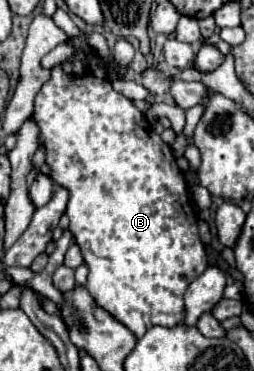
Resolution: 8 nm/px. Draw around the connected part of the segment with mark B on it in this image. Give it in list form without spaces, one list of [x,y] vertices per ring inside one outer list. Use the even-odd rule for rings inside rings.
[[[71,39],[71,45],[77,47],[77,59],[73,63],[61,63],[57,67],[53,67],[51,79],[41,87],[41,91],[35,97],[35,111],[33,111],[33,119],[37,121],[39,129],[41,129],[41,143],[47,149],[47,163],[51,165],[51,179],[63,187],[69,189],[69,203],[67,203],[67,217],[71,221],[69,231],[75,237],[75,243],[81,247],[85,265],[89,267],[89,275],[87,275],[87,291],[91,293],[91,297],[97,301],[99,307],[103,307],[107,313],[111,313],[119,323],[123,323],[137,339],[141,339],[145,335],[145,331],[153,325],[163,325],[163,327],[175,327],[179,323],[183,323],[185,319],[185,303],[183,303],[183,293],[185,287],[189,285],[189,279],[193,273],[197,271],[205,271],[207,267],[207,255],[205,255],[205,247],[199,239],[199,231],[197,231],[197,211],[189,199],[189,189],[183,177],[183,171],[179,169],[173,151],[167,143],[163,143],[163,139],[153,131],[153,127],[147,123],[145,115],[131,103],[131,99],[127,99],[125,95],[113,91],[111,81],[107,77],[107,73],[99,67],[97,63],[97,53],[85,43],[85,39]]]

